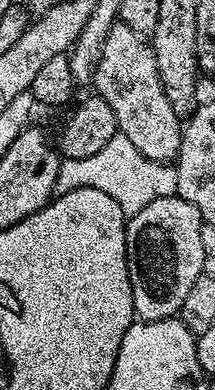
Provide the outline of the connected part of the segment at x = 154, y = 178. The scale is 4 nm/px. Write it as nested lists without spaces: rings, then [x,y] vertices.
[[[121,134],[114,136],[104,150],[92,154],[92,158],[79,160],[63,159],[58,177],[56,178],[55,193],[71,192],[74,188],[91,188],[104,190],[108,198],[116,198],[120,210],[127,218],[140,214],[148,202],[156,202],[156,198],[172,196],[178,190],[178,173],[169,163],[152,158],[144,158],[128,138]]]

